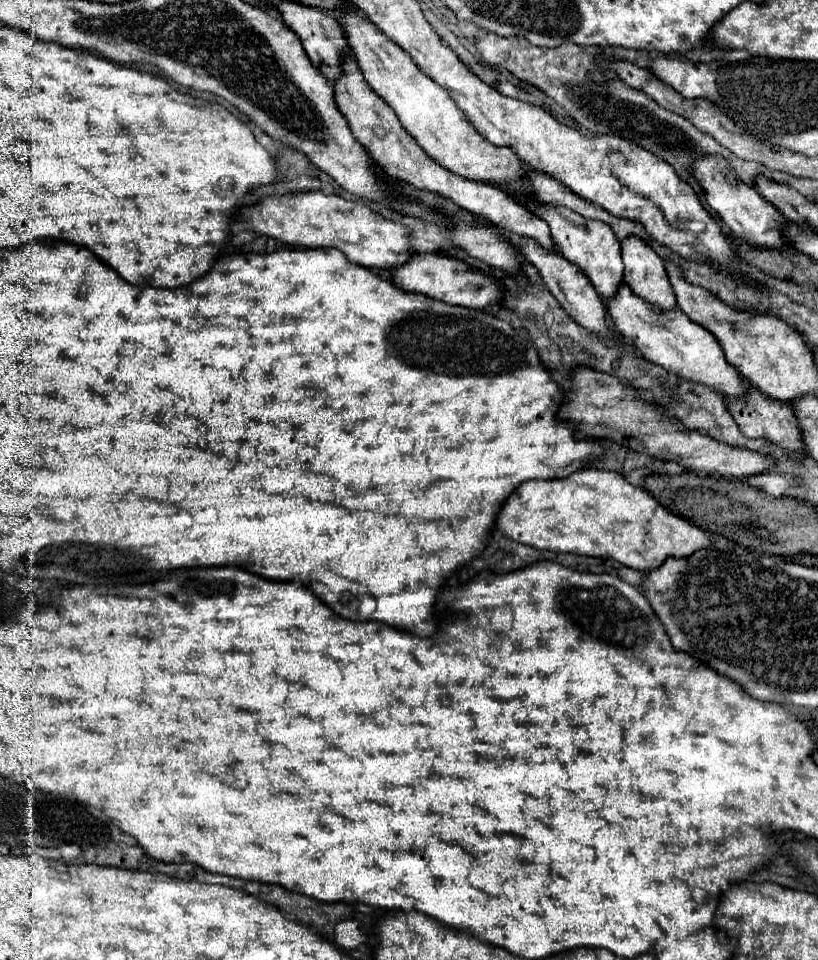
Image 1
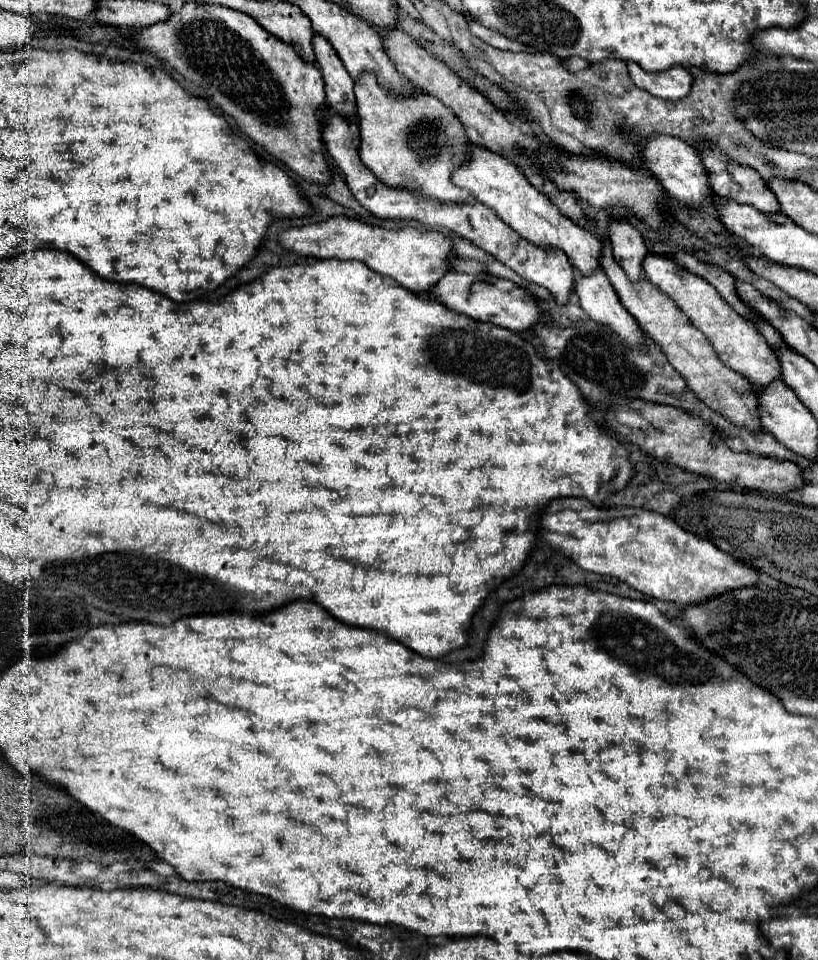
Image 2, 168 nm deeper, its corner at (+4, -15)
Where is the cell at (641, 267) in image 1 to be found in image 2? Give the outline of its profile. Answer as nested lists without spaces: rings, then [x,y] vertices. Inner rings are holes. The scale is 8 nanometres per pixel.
[[[625,221],[609,223],[609,239],[613,247],[615,261],[625,269],[631,281],[643,279],[643,259],[647,257],[649,249],[641,239],[639,231]]]

